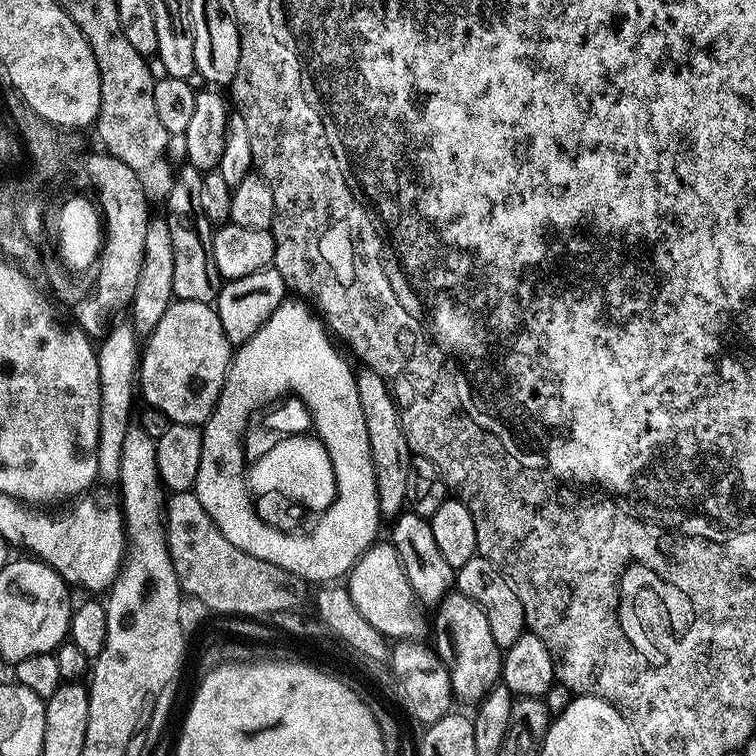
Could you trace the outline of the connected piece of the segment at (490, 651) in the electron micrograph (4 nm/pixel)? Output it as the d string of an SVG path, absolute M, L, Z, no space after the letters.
M451 591L440 601L436 612L435 651L443 663L448 665L452 695L457 701L475 705L487 696L502 680L502 649L490 634L490 622L478 602L466 598L466 594Z

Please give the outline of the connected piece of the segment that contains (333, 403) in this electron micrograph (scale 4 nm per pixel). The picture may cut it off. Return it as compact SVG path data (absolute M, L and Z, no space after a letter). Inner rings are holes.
M288 298L274 310L274 314L262 325L250 339L235 349L232 364L228 367L228 376L224 379L224 385L220 391L218 402L210 414L210 418L204 421L202 431L202 458L198 464L198 478L194 485L194 491L198 502L210 514L213 525L238 550L246 550L246 554L254 554L254 558L262 558L262 562L270 562L282 570L286 570L293 576L299 576L305 582L312 580L324 580L320 582L336 582L339 578L347 577L348 573L360 559L360 555L371 548L377 539L376 531L380 528L382 517L380 515L380 503L376 486L378 483L377 461L370 454L370 438L367 437L366 423L362 414L361 403L358 400L358 386L354 368L340 357L338 349L332 345L333 337L326 331L321 317L303 299ZM246 416L264 416L264 420L270 420L272 428L280 428L282 432L290 432L290 440L286 442L266 442L268 446L238 446L238 434L242 430L242 424ZM280 446L280 472L288 472L288 494L286 494L286 510L288 514L280 514L276 518L264 518L262 514L262 500L270 502L270 512L274 508L274 478L256 478L250 482L246 496L242 490L242 478L240 478L240 450L276 450ZM316 452L324 452L332 470L334 480L334 492L338 492L340 498L350 498L346 502L340 502L342 508L334 508L330 514L326 508L312 508L302 498L296 496L296 484L308 484L308 458L316 462ZM296 520L304 526L310 526L318 534L332 532L334 538L330 542L336 542L336 546L342 548L324 548L322 536L318 538L302 538L294 542L294 530Z

